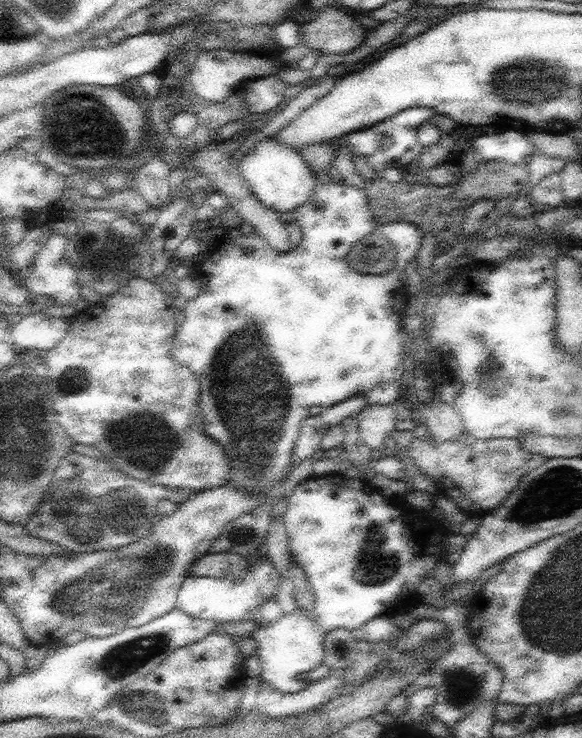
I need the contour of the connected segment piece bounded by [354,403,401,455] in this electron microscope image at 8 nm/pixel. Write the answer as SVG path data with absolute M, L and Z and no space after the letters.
M394 403L390 404L367 404L358 414L354 415L358 432L375 453L385 445L384 440L388 438L392 430L400 427L396 419Z

